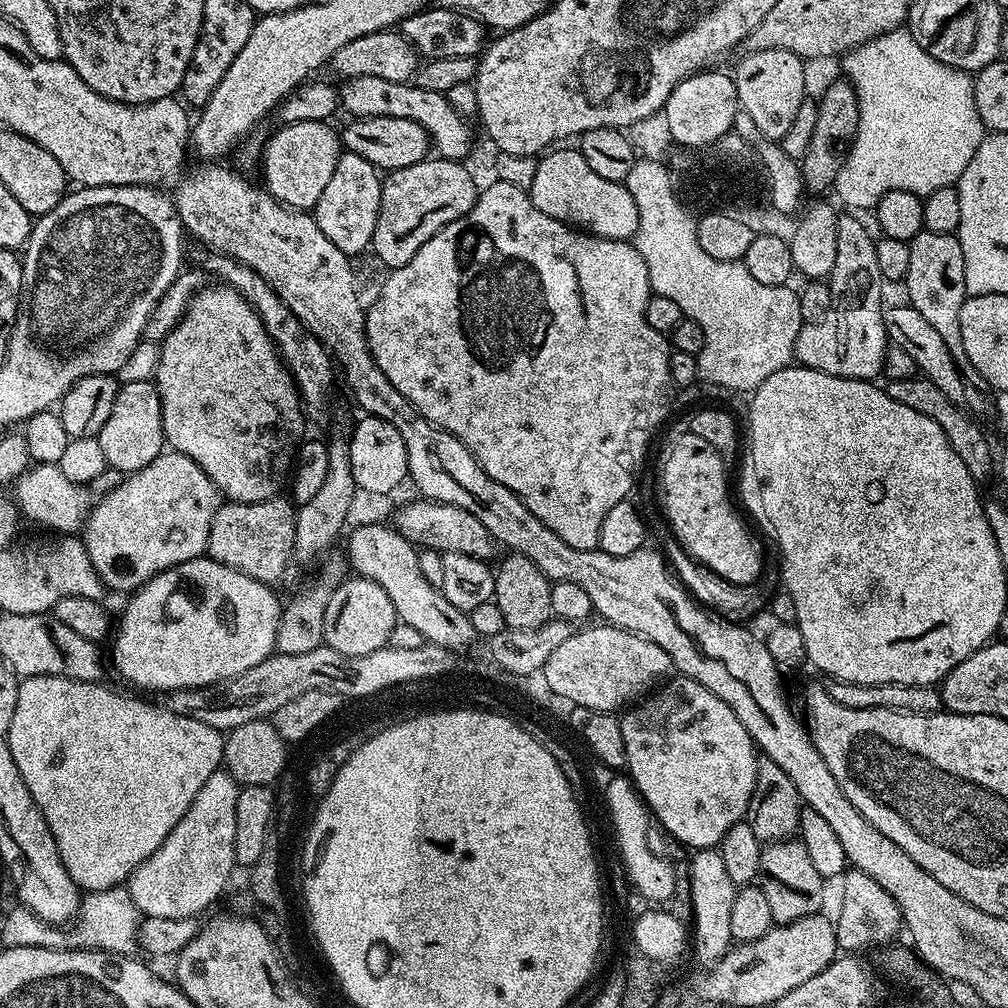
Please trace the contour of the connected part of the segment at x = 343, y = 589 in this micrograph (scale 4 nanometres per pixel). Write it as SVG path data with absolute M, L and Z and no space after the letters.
M353 575L340 583L326 602L324 644L348 657L374 654L374 650L389 647L388 639L397 622L394 602L390 602L386 590L365 576Z

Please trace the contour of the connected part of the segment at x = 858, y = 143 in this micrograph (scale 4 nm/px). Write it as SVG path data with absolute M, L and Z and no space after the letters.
M906 30L887 32L878 38L868 40L856 48L850 49L850 51L844 53L842 63L844 63L845 72L843 72L843 75L851 84L853 90L856 91L858 98L858 130L846 162L842 166L842 170L838 170L834 185L834 193L836 192L837 198L845 204L844 208L848 210L875 209L876 203L882 198L882 194L890 194L890 190L910 190L910 194L923 198L934 194L934 190L955 186L962 178L962 170L966 170L970 158L974 158L974 150L978 150L978 146L983 142L986 135L982 118L978 118L978 110L974 106L973 77L962 70L946 66L942 62L938 62L938 58L926 54L926 50L922 50L922 46L918 46L918 42L914 42L914 38Z

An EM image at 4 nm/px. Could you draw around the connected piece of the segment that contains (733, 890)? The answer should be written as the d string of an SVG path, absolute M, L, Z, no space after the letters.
M701 848L691 855L692 865L688 868L688 892L692 895L690 948L692 952L696 951L698 963L715 966L734 944L730 934L730 909L734 907L738 885L730 882L726 866L716 848Z

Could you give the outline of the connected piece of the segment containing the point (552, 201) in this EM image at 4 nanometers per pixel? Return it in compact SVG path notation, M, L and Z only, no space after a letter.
M568 146L557 147L560 148L557 150L557 152L552 152L554 150L545 151L543 155L537 159L536 169L534 170L534 182L532 183L532 187L530 189L530 195L532 197L532 201L534 202L534 206L538 206L538 210L542 210L542 214L546 214L550 218L554 218L558 222L562 222L563 224L568 225L568 227L575 228L585 234L601 236L607 240L631 241L633 237L635 237L636 231L638 230L638 206L634 206L634 198L630 194L627 183L618 180L611 180L610 178L601 178L601 176L586 163L586 158L582 155L582 153L580 153L579 150L577 150L575 147L564 147Z

